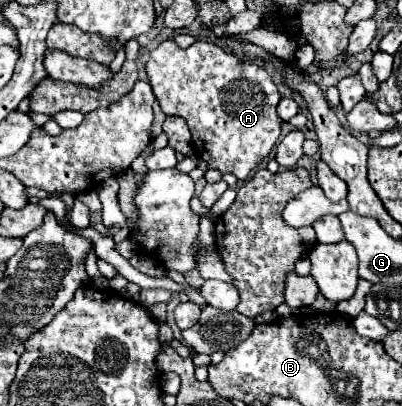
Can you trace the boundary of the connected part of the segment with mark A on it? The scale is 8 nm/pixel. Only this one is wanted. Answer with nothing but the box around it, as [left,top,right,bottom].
[147,39,283,181]

